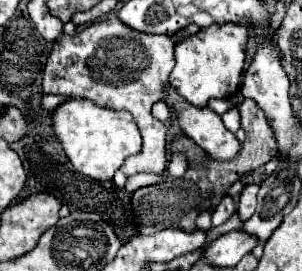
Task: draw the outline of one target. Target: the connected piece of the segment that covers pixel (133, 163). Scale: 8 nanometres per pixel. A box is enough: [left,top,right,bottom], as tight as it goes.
[42,17,176,175]

